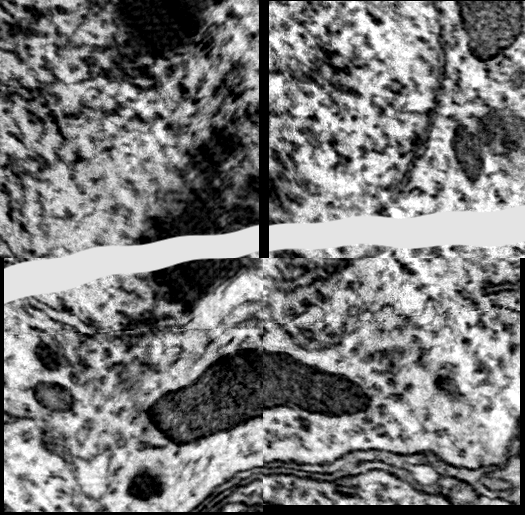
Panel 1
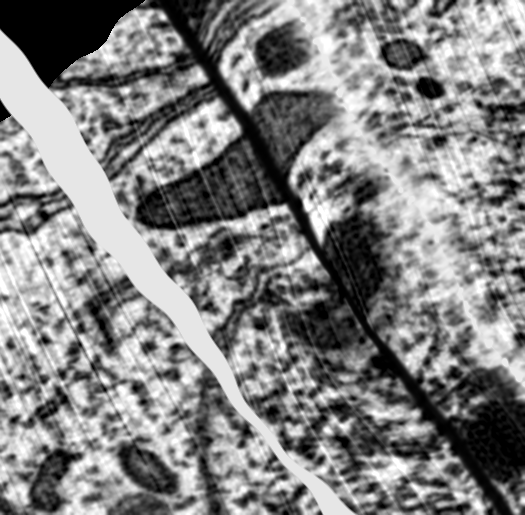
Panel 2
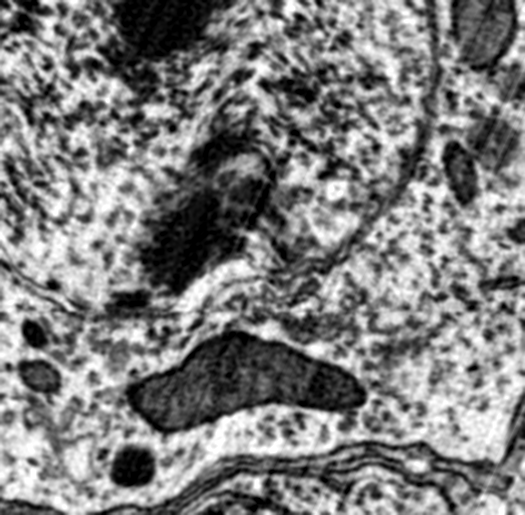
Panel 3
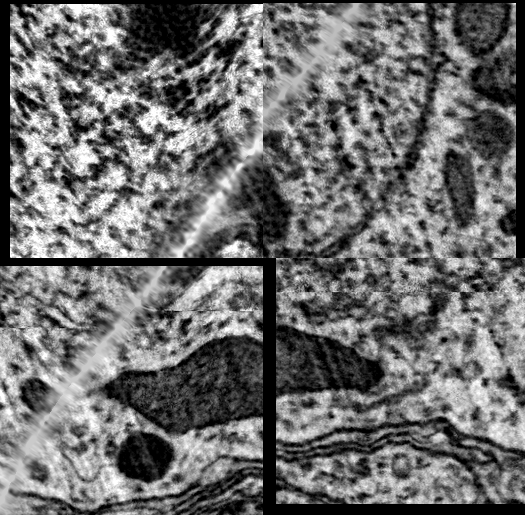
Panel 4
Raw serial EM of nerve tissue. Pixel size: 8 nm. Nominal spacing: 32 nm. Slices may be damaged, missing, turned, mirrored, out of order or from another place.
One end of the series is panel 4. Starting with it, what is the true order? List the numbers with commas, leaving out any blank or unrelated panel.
4, 2, 3, 1

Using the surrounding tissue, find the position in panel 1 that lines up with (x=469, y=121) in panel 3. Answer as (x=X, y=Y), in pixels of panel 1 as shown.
(x=478, y=109)

